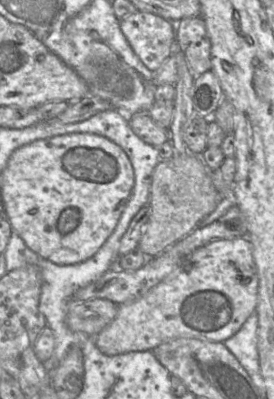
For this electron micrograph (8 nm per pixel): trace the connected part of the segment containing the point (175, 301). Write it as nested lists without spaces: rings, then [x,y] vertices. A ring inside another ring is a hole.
[[[247,237],[214,240],[197,248],[189,256],[185,257],[184,261],[178,267],[146,293],[128,303],[119,305],[116,317],[95,336],[95,344],[103,354],[113,356],[134,351],[152,351],[160,344],[177,338],[195,338],[204,341],[224,342],[239,331],[251,314],[256,313],[258,286],[258,271],[253,258],[253,245],[251,241]]]

